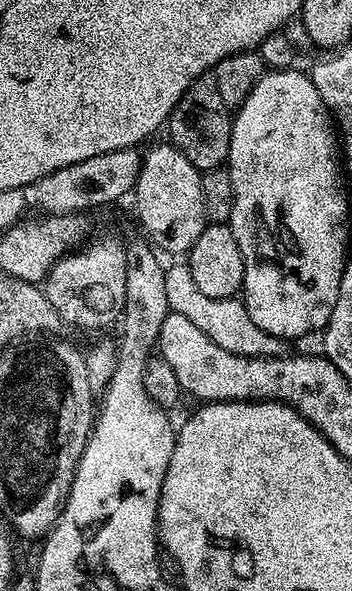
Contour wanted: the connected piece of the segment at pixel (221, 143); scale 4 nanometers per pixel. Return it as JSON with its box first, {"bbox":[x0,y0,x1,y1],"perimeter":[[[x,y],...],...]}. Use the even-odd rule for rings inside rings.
{"bbox":[166,75,232,171],"perimeter":[[[212,75],[199,77],[184,92],[184,98],[177,103],[175,111],[168,116],[166,130],[167,140],[176,146],[194,167],[201,171],[221,168],[228,160],[230,151],[230,135],[232,134],[232,118],[227,103],[218,95],[216,78]]]}

